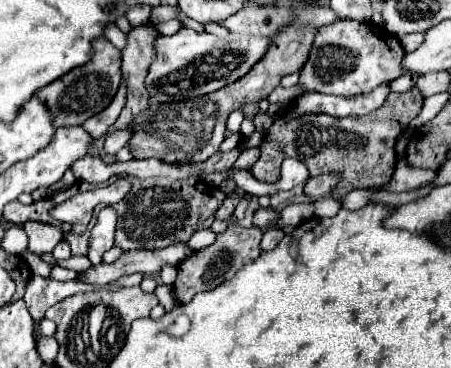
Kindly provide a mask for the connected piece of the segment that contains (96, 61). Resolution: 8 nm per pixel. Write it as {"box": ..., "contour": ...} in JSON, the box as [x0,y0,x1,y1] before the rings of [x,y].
{"box":[34,37,122,129],"contour":[[[98,37],[94,39],[94,53],[86,65],[72,69],[70,73],[66,73],[66,77],[60,77],[58,81],[52,81],[50,85],[46,85],[46,89],[38,89],[34,97],[38,97],[50,109],[56,121],[54,123],[56,129],[82,125],[86,119],[98,115],[102,109],[106,109],[106,105],[110,105],[122,81],[120,63],[122,63],[120,51],[108,39]]]}

